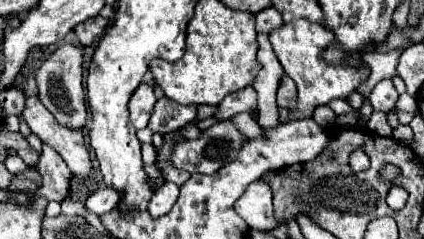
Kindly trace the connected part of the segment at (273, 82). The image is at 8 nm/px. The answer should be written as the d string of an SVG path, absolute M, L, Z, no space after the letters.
M257 35L257 39L259 39L257 59L263 65L263 69L255 77L253 87L259 95L259 107L257 107L259 119L257 119L257 123L267 129L267 127L275 127L275 125L265 125L265 113L275 113L277 111L275 93L277 93L277 87L281 85L281 79L283 79L285 71L283 71L279 59L273 55L273 47L271 47L267 35Z

